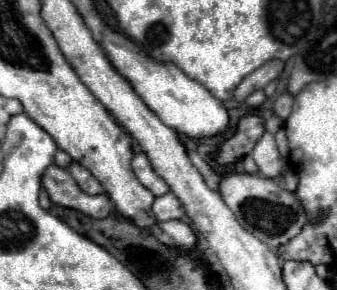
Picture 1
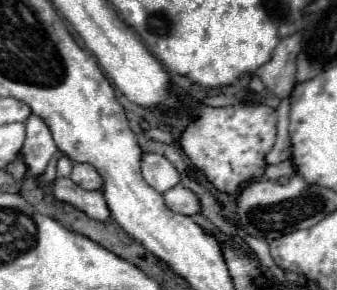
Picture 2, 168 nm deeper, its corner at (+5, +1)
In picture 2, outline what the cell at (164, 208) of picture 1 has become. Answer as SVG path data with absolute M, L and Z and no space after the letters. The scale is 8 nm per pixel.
M181 184L171 188L169 192L165 192L163 198L165 198L165 204L173 212L179 212L179 214L185 214L185 216L195 216L195 214L201 212L201 202L199 202L197 194L191 192L189 188L181 186Z

